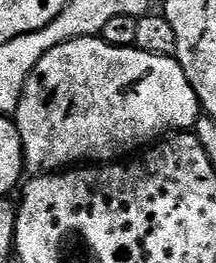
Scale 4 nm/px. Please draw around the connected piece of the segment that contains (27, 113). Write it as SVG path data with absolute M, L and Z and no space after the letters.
M95 36L65 42L56 48L52 48L42 57L40 64L36 64L36 68L24 84L24 92L20 96L20 104L16 115L16 125L22 141L22 160L25 169L31 175L41 176L65 171L75 164L109 164L137 151L139 148L145 147L147 144L153 143L155 140L161 139L163 136L169 135L171 132L193 131L197 127L199 117L200 107L196 100L196 92L192 92L192 84L188 84L188 76L184 76L184 68L180 68L177 58L173 56L152 56L134 46L113 46L100 36Z

